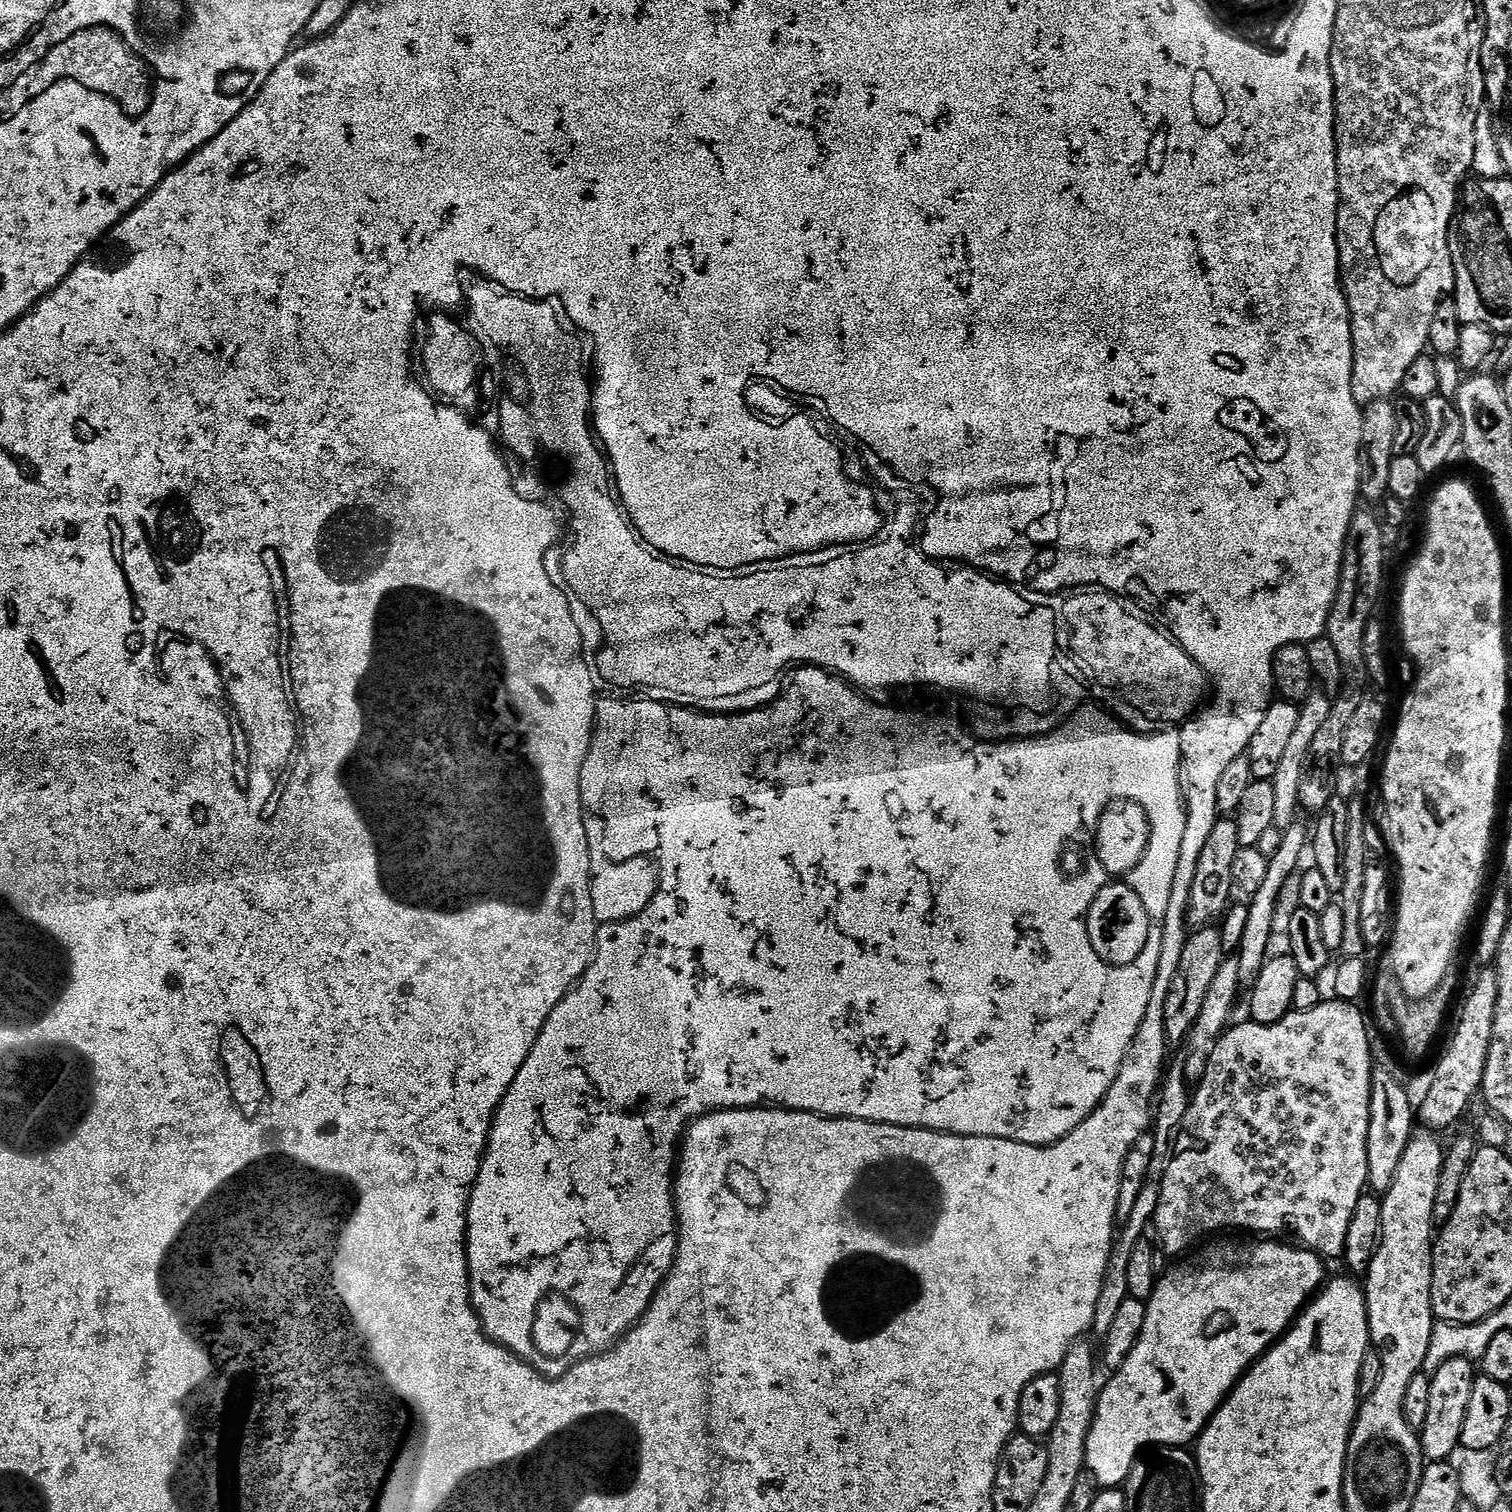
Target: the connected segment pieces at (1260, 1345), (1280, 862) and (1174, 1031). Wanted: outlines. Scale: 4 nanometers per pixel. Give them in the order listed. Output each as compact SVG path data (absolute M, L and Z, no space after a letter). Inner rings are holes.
M1264 1238L1261 1241L1261 1244L1234 1245L1228 1252L1229 1264L1224 1264L1221 1268L1207 1268L1204 1264L1184 1264L1181 1268L1169 1267L1159 1277L1151 1298L1146 1302L1148 1306L1146 1323L1142 1326L1142 1334L1138 1338L1134 1350L1130 1350L1130 1358L1126 1358L1126 1362L1122 1362L1122 1366L1111 1373L1112 1381L1101 1387L1100 1398L1096 1401L1096 1417L1086 1442L1086 1466L1094 1472L1096 1483L1101 1489L1119 1489L1127 1481L1132 1467L1141 1459L1142 1453L1153 1446L1191 1445L1203 1432L1204 1427L1207 1426L1208 1421L1211 1420L1220 1405L1228 1399L1228 1393L1240 1383L1241 1376L1292 1327L1296 1317L1304 1311L1306 1305L1317 1295L1318 1289L1325 1283L1325 1261L1317 1253L1303 1246L1291 1248L1288 1244L1279 1244L1281 1241L1276 1238Z
M1297 822L1290 827L1283 829L1280 845L1276 848L1276 853L1272 856L1272 861L1268 864L1268 873L1260 880L1260 885L1256 888L1252 900L1248 904L1249 917L1246 921L1245 933L1242 935L1240 947L1238 949L1238 959L1240 969L1238 970L1238 978L1241 985L1251 986L1256 983L1256 975L1262 970L1265 960L1270 955L1268 943L1274 940L1272 927L1274 926L1274 910L1275 903L1278 902L1278 896L1281 893L1282 886L1288 875L1292 875L1301 867L1300 859L1306 856L1310 848L1310 828Z
M1219 927L1198 928L1184 942L1182 958L1178 962L1178 970L1174 974L1174 982L1170 982L1170 994L1166 994L1164 1021L1166 1022L1166 1038L1169 1045L1176 1046L1189 1039L1198 1022L1198 1014L1202 1014L1202 1005L1206 1002L1206 994L1210 994L1210 986L1214 978L1218 978L1218 970L1222 970L1222 962L1226 953L1222 946L1222 932Z

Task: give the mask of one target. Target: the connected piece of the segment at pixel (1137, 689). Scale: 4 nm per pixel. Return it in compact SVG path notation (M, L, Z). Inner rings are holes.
M1081 582L1078 586L1063 586L1062 600L1058 600L1058 606L1060 616L1064 616L1064 630L1058 640L1060 672L1070 672L1072 682L1082 688L1082 698L1076 700L1074 718L1091 706L1097 707L1099 714L1115 724L1115 729L1121 729L1127 735L1166 737L1180 734L1186 717L1201 707L1204 680L1206 684L1204 669L1194 662L1194 658L1190 658L1187 650L1151 619L1148 621L1140 616L1132 616L1133 609L1121 597L1098 583Z

